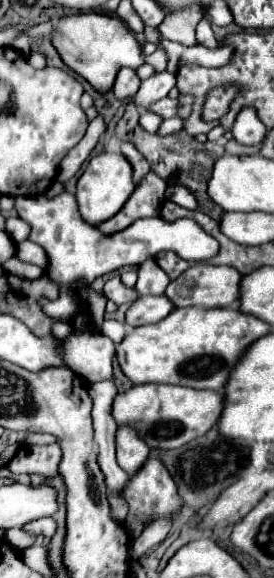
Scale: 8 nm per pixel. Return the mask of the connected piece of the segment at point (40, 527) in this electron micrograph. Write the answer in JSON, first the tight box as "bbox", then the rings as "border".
{"bbox":[23,519,55,539],"border":[[[49,519],[35,521],[35,523],[31,523],[31,525],[25,525],[23,529],[25,529],[25,531],[33,531],[33,533],[37,533],[37,535],[43,535],[43,537],[47,537],[47,539],[51,539],[51,537],[55,535],[55,529],[49,529]]]}

